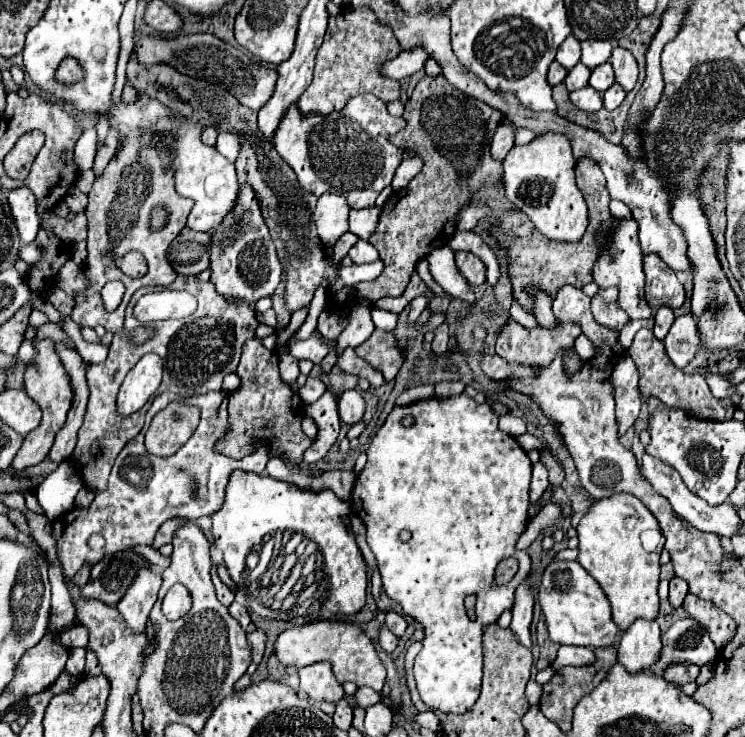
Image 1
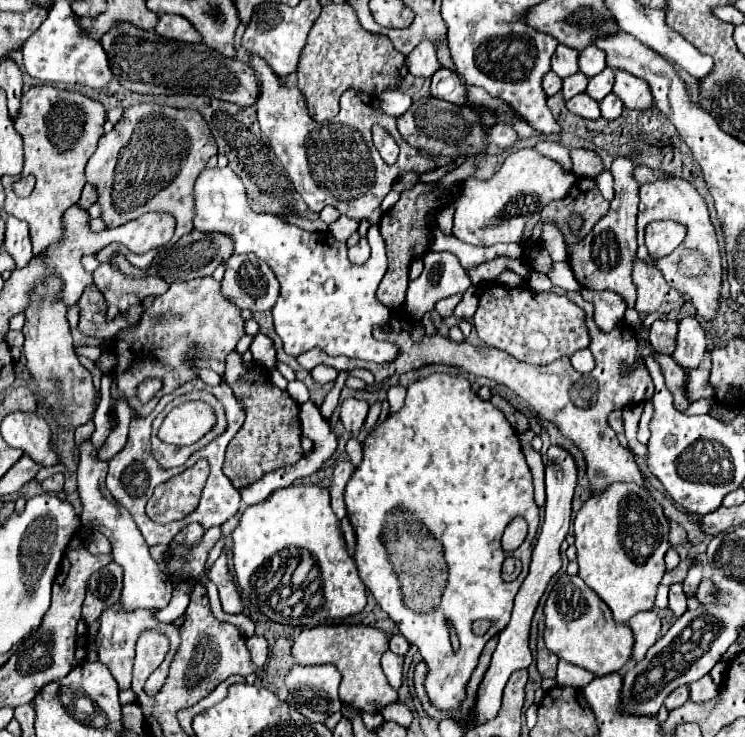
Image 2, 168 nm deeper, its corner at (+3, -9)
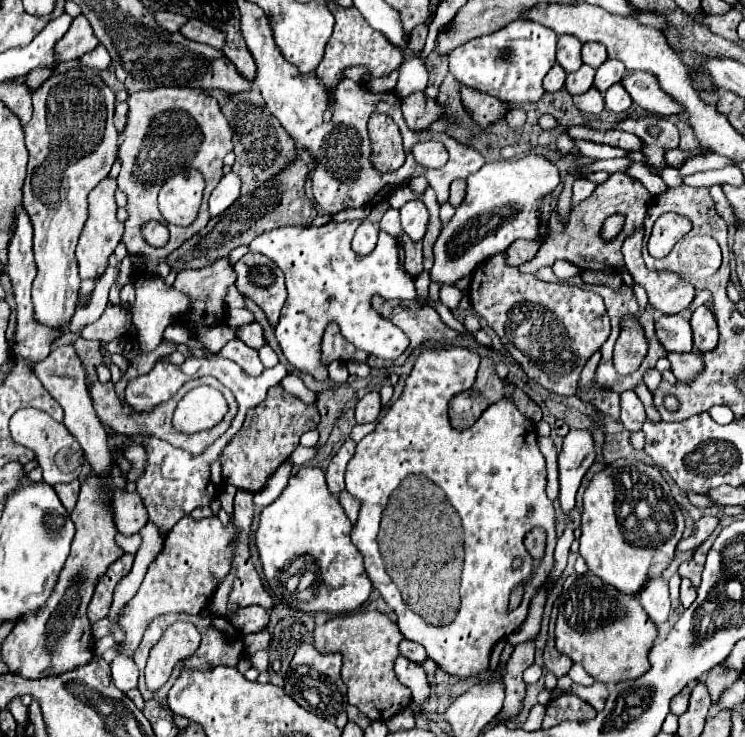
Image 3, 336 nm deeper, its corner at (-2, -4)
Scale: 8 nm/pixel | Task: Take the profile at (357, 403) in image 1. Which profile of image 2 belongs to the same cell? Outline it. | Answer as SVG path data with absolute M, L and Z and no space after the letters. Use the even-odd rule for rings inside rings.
M357 398L343 400L343 404L341 404L341 416L339 418L341 418L345 430L349 430L353 434L359 434L363 422L365 422L367 410L369 410L369 404L365 400L357 400Z

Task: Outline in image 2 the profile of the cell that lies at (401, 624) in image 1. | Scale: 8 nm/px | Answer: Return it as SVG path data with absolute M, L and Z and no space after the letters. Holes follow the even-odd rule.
M393 634L389 640L389 650L397 652L399 656L405 656L405 652L409 650L409 642L401 634Z

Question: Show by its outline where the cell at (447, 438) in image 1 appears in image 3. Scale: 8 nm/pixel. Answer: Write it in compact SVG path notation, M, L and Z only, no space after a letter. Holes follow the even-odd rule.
M442 347L442 349L422 351L416 357L414 369L406 379L406 385L404 385L400 399L388 409L384 419L380 419L376 431L366 435L356 445L356 453L346 467L346 489L356 499L362 501L358 521L354 523L354 529L352 529L352 541L356 543L358 551L364 555L364 565L366 565L366 571L368 571L372 585L380 589L384 601L396 611L398 627L400 627L402 635L408 641L420 643L426 649L428 657L438 667L442 667L444 671L448 671L450 675L456 675L460 679L468 679L468 677L484 673L490 665L492 647L498 641L502 641L504 637L512 635L522 625L522 621L526 619L526 609L528 609L534 593L546 581L548 573L554 567L554 547L556 547L554 507L552 507L552 501L546 497L546 461L544 461L544 455L538 449L536 425L524 413L520 413L518 407L514 405L514 401L508 399L508 397L490 405L482 413L482 417L474 423L474 427L470 427L466 431L456 431L448 421L446 409L448 409L450 399L456 393L462 393L462 391L466 391L474 385L478 365L480 365L480 355L472 349L466 349L466 347ZM410 473L422 473L430 481L438 483L444 489L452 507L458 511L462 525L464 525L466 559L464 559L462 583L460 583L460 609L456 613L456 619L450 625L430 625L430 623L424 621L424 617L414 613L414 611L430 611L428 603L424 603L422 599L418 599L418 603L414 599L406 599L406 601L402 599L402 593L396 587L396 583L390 579L390 575L384 567L384 559L382 559L380 549L378 549L376 537L378 537L378 529L380 529L380 515L382 515L392 491ZM534 527L546 529L548 551L546 551L546 555L540 563L540 571L536 573L536 579L528 579L530 573L532 573L532 557L524 547L524 535ZM510 553L512 553L512 559L516 559L516 557L522 559L522 565L518 569L512 569ZM518 581L528 581L524 601L518 607L518 611L510 611L508 609L508 597L510 597L510 591L518 585Z

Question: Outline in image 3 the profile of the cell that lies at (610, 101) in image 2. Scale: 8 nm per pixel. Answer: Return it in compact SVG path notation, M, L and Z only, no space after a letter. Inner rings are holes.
M622 83L612 85L612 87L604 93L604 99L606 99L606 109L610 109L610 111L614 111L614 113L626 111L626 109L632 105L632 99L630 99L628 91L622 87Z

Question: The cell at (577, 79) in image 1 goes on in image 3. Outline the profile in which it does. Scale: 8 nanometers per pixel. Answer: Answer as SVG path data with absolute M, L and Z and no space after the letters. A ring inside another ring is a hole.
M582 65L578 71L568 75L564 87L570 95L578 95L582 91L588 91L592 87L592 81L594 81L594 69L590 65Z

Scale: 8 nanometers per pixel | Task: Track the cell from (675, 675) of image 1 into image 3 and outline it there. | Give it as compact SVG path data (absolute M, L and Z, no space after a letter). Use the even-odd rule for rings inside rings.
M684 687L674 699L672 699L672 703L670 703L670 713L674 713L674 715L682 715L686 709L688 709L688 699L690 699L690 687Z

